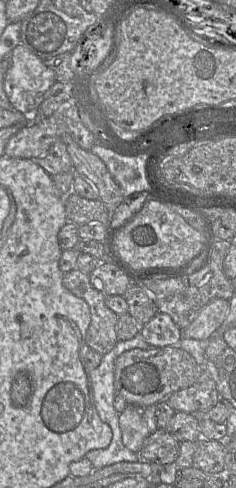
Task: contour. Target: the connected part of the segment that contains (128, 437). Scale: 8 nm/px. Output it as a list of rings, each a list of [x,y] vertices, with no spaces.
[[[128,404],[119,414],[119,426],[124,446],[138,453],[144,440],[158,429],[155,406]]]

